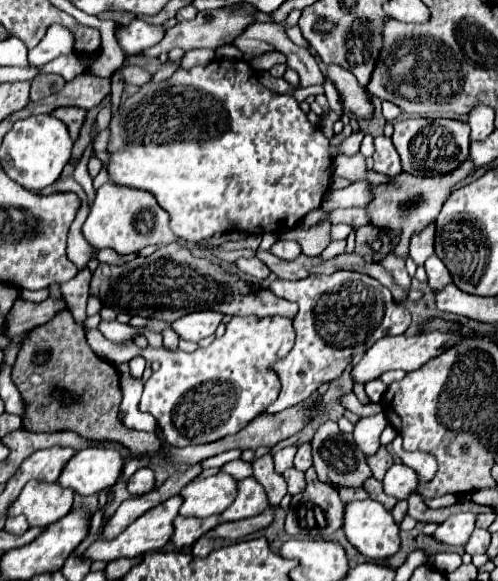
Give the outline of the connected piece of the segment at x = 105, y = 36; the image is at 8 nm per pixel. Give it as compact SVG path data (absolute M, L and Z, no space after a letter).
M101 20L102 52L96 63L90 67L90 73L102 78L112 78L124 61L124 52L119 46L114 32L115 23L111 20Z

